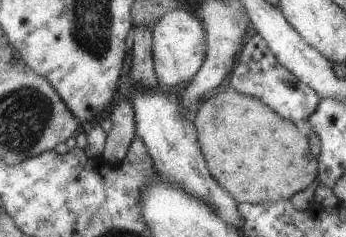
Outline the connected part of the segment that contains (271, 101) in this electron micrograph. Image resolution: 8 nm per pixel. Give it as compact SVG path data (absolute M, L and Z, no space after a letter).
M256 32L244 41L240 49L240 58L234 63L230 79L230 85L242 95L256 97L264 101L268 107L272 107L280 117L290 119L293 123L308 120L320 104L320 95L316 89L308 87L297 79L284 65L278 63L274 53L268 48L266 41Z

